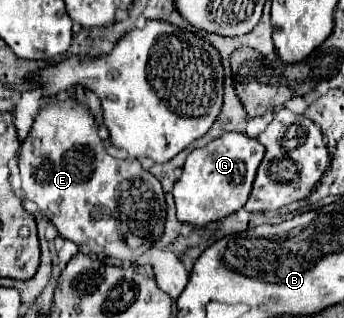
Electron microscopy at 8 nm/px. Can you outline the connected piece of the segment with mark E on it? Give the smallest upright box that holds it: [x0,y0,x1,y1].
[20,97,166,261]

